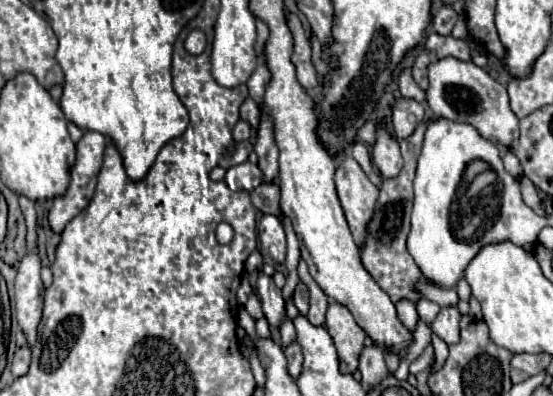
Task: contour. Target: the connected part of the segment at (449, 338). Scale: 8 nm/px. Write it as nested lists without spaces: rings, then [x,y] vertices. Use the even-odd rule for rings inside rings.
[[[450,306],[450,308],[442,308],[438,312],[438,316],[432,322],[432,330],[436,336],[440,336],[446,344],[456,344],[460,340],[460,312]]]

